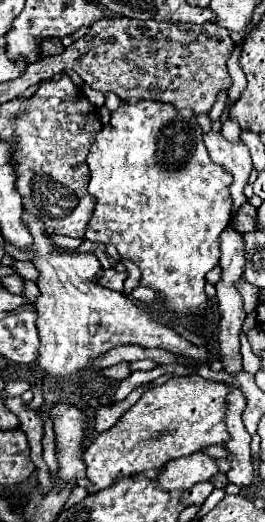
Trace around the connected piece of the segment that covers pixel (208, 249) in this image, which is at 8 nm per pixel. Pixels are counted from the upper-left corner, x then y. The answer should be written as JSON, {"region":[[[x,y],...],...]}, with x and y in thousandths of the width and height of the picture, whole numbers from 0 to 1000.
{"region":[[[532,192],[517,199],[479,199],[457,195],[457,203],[419,218],[411,241],[396,241],[381,253],[366,253],[358,272],[343,276],[336,303],[328,303],[336,326],[343,326],[343,345],[336,345],[336,372],[358,379],[358,398],[351,414],[336,421],[336,437],[321,441],[321,460],[336,464],[381,464],[381,467],[426,467],[449,483],[457,494],[494,498],[532,513],[532,548],[555,548],[592,559],[600,582],[630,598],[660,598],[683,605],[721,605],[721,609],[766,609],[766,598],[781,590],[781,567],[774,567],[774,525],[804,517],[826,506],[826,448],[872,421],[872,375],[857,356],[872,352],[872,337],[789,303],[789,291],[766,276],[758,245],[728,222],[721,211],[668,211],[645,199],[615,195],[570,195],[570,192]]]}

